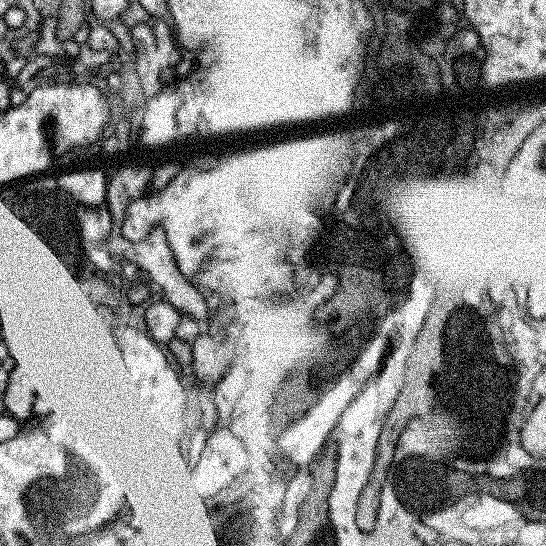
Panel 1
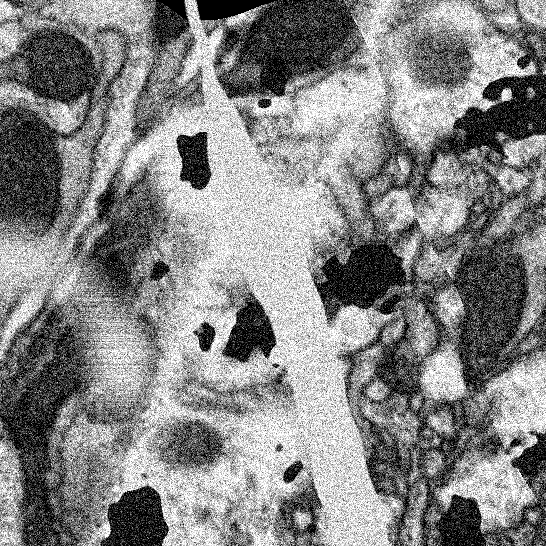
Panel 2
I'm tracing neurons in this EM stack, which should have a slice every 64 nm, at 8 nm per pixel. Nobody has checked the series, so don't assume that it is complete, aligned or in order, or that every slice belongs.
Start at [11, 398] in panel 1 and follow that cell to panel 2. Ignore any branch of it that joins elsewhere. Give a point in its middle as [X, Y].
[438, 213]

